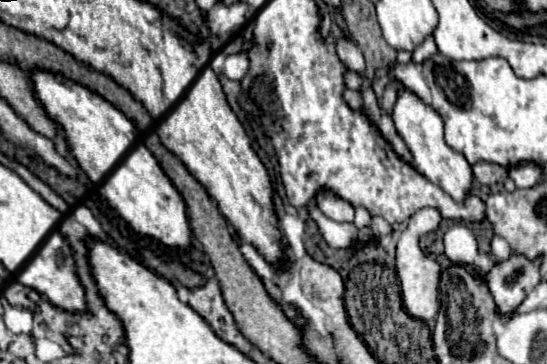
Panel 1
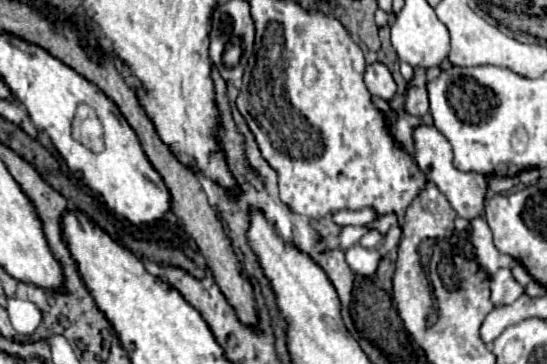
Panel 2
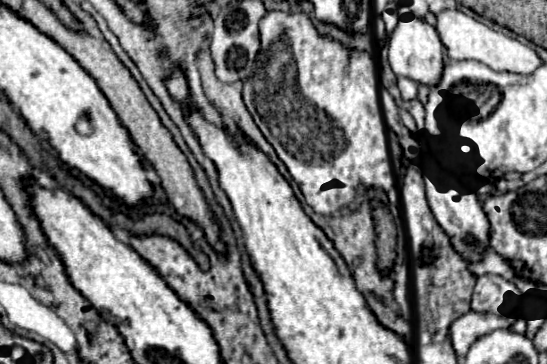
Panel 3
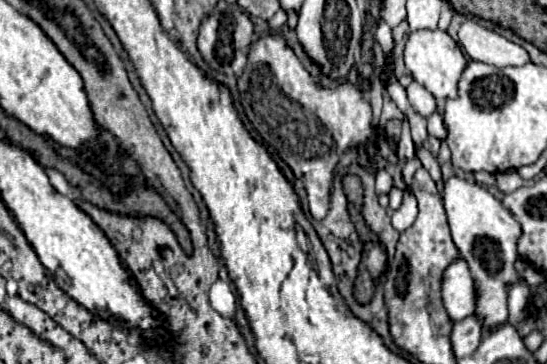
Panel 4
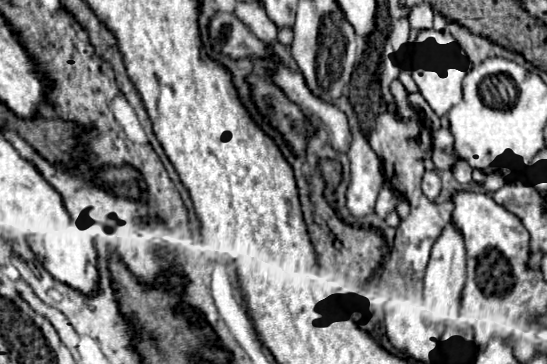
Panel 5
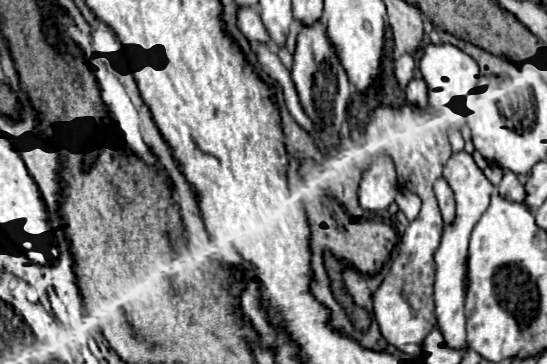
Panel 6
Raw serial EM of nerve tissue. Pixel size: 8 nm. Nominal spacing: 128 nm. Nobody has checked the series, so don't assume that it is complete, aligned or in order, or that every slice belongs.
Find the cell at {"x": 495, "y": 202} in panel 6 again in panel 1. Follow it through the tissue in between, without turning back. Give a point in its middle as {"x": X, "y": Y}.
{"x": 422, "y": 130}

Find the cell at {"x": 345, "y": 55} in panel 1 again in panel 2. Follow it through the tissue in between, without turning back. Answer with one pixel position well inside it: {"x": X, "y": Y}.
{"x": 381, "y": 84}

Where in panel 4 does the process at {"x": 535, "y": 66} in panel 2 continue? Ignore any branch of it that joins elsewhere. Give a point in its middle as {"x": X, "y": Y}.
{"x": 485, "y": 46}

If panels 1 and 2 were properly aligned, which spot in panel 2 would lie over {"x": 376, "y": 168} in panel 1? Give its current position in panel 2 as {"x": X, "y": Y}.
{"x": 381, "y": 174}

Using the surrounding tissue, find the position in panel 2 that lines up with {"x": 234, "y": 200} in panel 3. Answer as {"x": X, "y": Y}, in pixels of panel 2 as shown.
{"x": 225, "y": 202}

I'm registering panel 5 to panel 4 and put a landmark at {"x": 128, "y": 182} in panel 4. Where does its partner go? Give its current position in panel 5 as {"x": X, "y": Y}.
{"x": 122, "y": 181}

